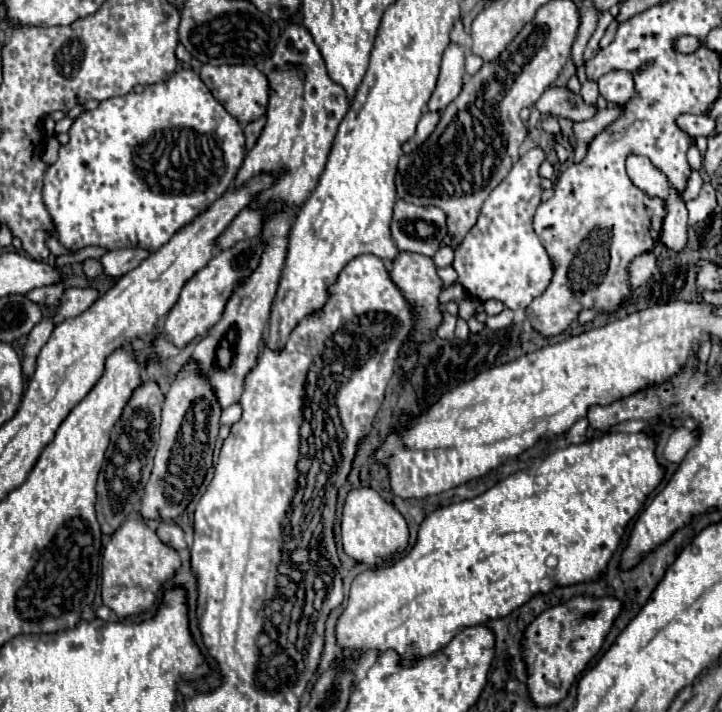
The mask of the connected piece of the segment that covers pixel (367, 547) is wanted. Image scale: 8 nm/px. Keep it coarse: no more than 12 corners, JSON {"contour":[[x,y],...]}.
{"contour":[[372,488],[348,492],[342,546],[388,566],[408,548],[404,516]]}

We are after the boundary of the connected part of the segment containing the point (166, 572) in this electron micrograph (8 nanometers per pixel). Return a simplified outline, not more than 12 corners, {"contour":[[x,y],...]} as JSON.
{"contour":[[142,518],[102,556],[102,602],[120,618],[148,612],[180,568]]}

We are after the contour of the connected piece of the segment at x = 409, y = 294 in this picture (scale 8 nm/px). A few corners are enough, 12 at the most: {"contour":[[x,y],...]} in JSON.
{"contour":[[400,252],[390,278],[414,312],[412,338],[442,324],[444,288],[430,256]]}

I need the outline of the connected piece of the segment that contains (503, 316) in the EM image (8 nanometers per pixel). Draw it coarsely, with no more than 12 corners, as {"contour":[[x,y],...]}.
{"contour":[[513,311],[495,316],[485,312],[476,315],[478,321],[492,330],[507,328],[513,323]]}

